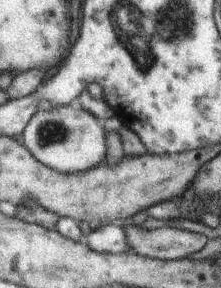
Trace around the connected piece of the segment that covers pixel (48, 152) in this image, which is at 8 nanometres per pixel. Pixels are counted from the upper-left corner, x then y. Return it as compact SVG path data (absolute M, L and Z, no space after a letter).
M76 103L40 109L23 131L23 142L34 157L60 173L84 173L104 165L108 157L108 133L97 117Z

